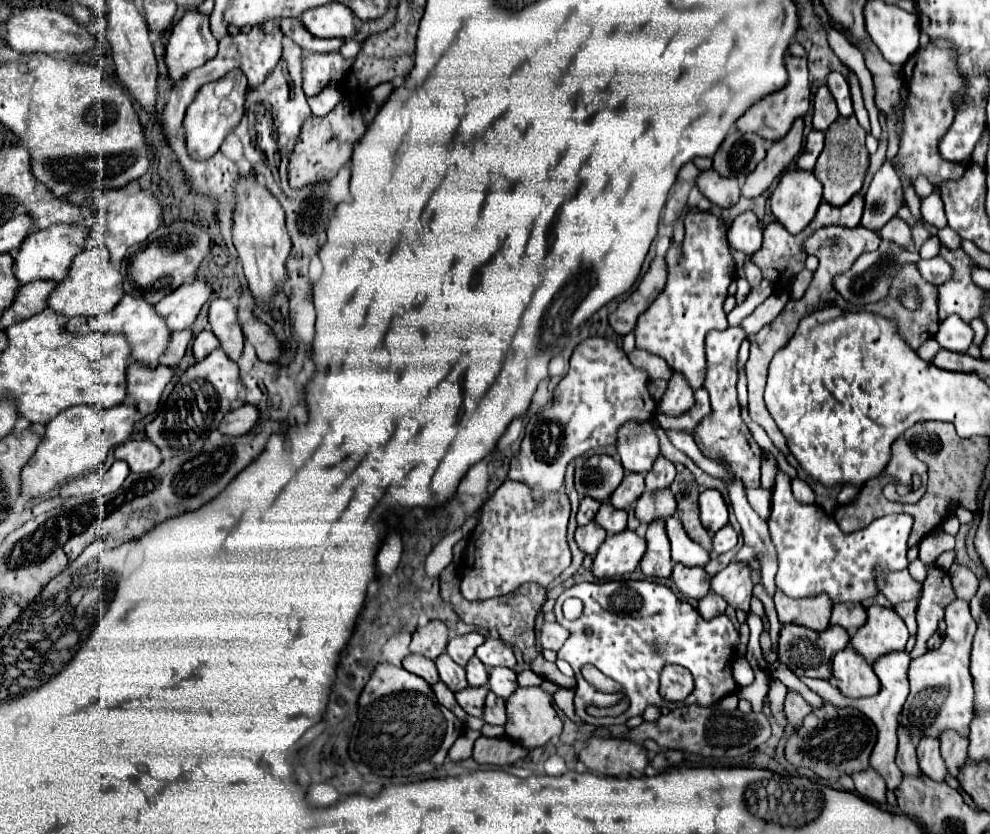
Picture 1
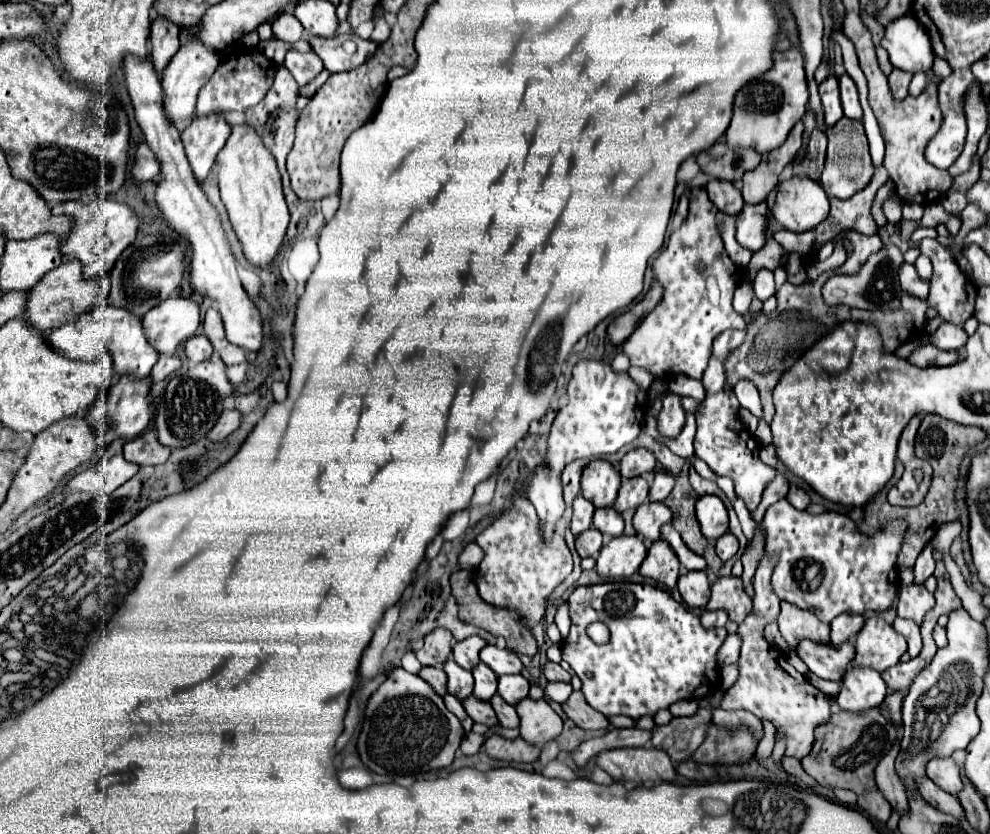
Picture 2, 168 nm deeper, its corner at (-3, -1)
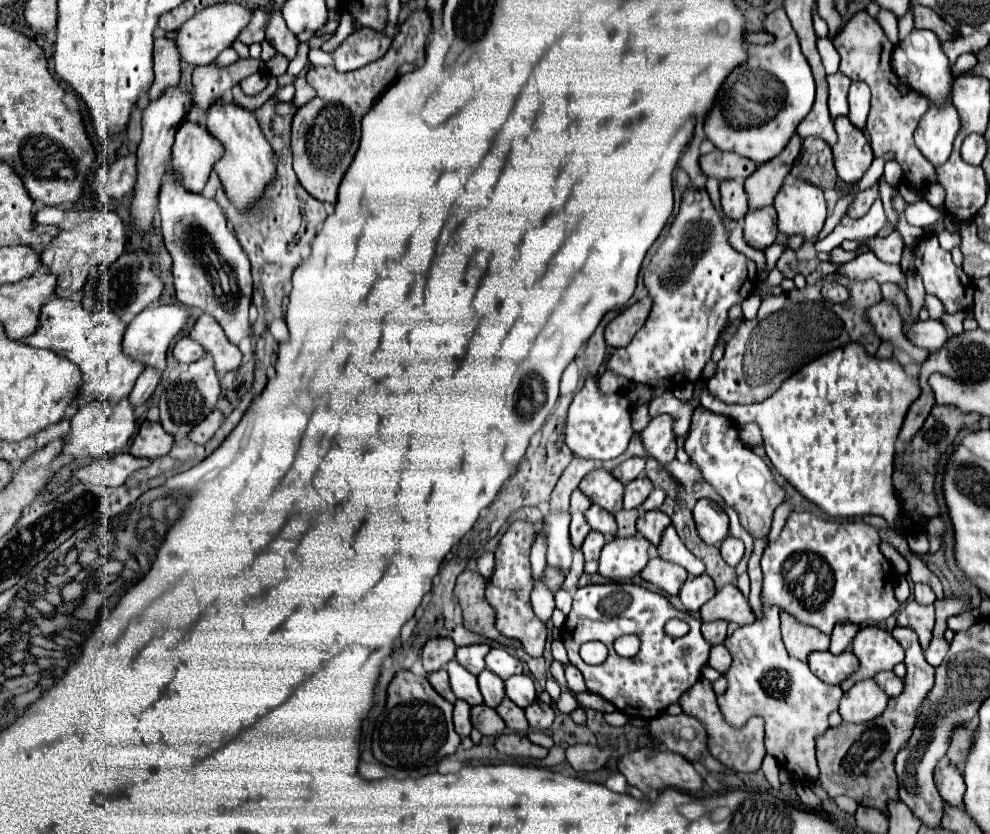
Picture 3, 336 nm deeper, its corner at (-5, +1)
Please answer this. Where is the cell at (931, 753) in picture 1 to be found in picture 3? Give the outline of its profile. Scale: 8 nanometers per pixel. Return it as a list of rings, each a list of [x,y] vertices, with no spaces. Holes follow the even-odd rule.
[[[947,762],[947,764],[941,764],[935,768],[935,786],[945,802],[949,802],[953,806],[963,804],[965,782],[963,782],[963,776],[955,764]]]

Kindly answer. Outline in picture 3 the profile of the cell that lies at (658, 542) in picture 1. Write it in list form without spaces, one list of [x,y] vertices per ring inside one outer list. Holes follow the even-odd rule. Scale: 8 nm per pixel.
[[[659,556],[651,558],[649,564],[641,570],[643,580],[655,584],[667,594],[679,594],[679,588],[683,586],[687,576],[689,574],[685,572],[685,568],[679,568],[679,564],[673,564],[673,562],[665,562]]]

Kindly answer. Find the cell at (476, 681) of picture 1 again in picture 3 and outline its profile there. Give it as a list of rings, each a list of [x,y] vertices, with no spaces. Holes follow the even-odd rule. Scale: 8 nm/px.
[[[483,670],[479,676],[479,690],[483,694],[483,700],[489,708],[497,708],[501,704],[501,700],[505,698],[505,690],[503,690],[503,680],[493,674],[491,670]]]

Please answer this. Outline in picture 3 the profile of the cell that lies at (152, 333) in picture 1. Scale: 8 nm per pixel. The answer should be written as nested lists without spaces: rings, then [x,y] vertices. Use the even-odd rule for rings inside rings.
[[[51,298],[41,310],[39,328],[27,336],[23,342],[53,350],[75,362],[83,374],[83,388],[79,394],[79,404],[89,400],[109,400],[109,404],[129,396],[135,380],[145,370],[141,360],[135,360],[123,352],[123,334],[127,324],[113,312],[107,310],[85,310],[81,302],[73,302],[71,298]]]

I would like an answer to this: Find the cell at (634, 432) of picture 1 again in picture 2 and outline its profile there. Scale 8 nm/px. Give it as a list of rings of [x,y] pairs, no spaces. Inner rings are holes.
[[[637,448],[637,450],[631,450],[623,456],[621,460],[621,476],[623,478],[635,478],[635,476],[641,476],[641,474],[647,474],[655,468],[655,456],[645,450],[645,448]]]

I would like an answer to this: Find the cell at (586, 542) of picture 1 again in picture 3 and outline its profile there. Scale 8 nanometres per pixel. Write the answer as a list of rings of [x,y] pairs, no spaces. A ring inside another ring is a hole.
[[[595,530],[589,532],[583,546],[581,546],[585,560],[599,560],[599,552],[601,552],[603,544],[605,544],[605,538],[601,536],[601,532],[595,532]]]

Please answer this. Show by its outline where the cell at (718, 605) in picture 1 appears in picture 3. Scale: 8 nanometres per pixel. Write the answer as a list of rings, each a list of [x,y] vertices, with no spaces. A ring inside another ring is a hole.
[[[715,620],[715,622],[703,622],[701,632],[705,636],[705,640],[709,640],[711,644],[721,644],[725,640],[725,632],[727,632],[727,622],[725,620]]]

